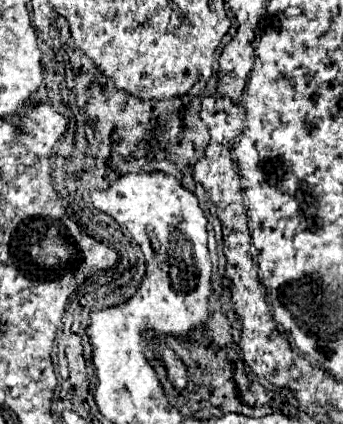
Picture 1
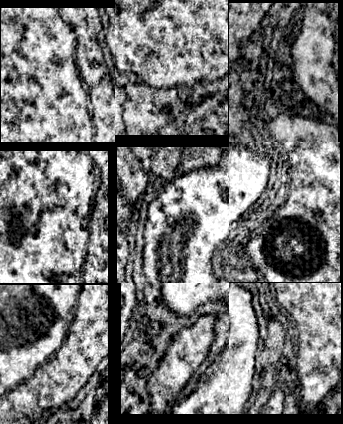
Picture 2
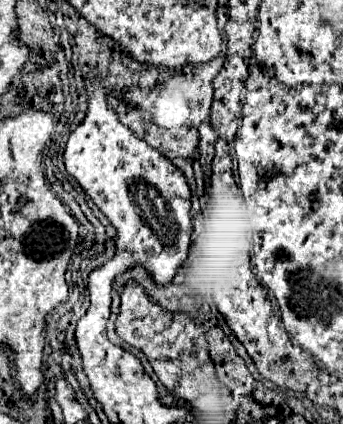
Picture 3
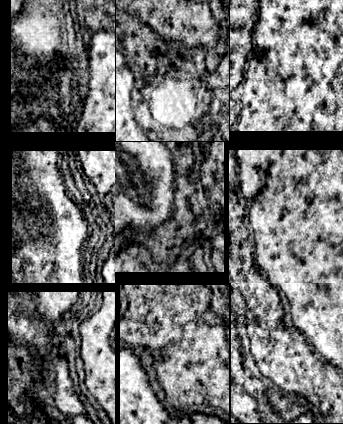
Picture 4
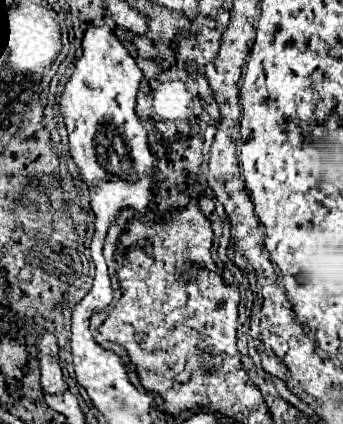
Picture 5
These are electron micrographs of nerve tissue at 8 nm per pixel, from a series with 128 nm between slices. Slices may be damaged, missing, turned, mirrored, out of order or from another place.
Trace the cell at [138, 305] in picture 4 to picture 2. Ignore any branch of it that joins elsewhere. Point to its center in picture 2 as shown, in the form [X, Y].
[187, 353]

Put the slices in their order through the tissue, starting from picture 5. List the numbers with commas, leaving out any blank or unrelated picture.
5, 4, 3, 2, 1

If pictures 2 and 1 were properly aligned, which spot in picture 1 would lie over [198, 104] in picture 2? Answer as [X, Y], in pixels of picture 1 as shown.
[136, 101]

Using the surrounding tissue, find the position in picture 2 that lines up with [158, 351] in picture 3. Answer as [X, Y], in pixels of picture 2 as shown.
[194, 350]

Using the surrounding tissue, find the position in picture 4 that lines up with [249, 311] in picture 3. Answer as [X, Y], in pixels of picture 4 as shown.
[251, 310]

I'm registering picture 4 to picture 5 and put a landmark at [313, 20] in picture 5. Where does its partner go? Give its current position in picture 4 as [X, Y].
[314, 9]

